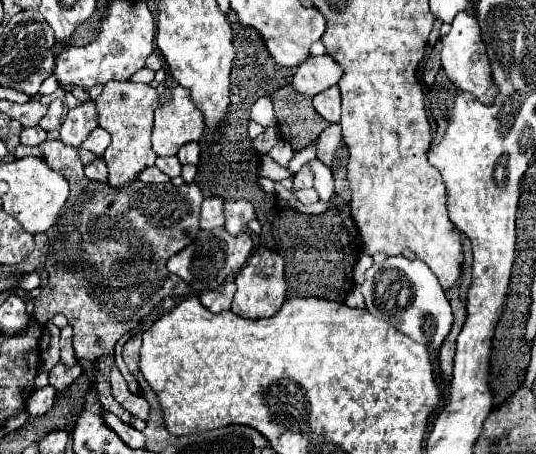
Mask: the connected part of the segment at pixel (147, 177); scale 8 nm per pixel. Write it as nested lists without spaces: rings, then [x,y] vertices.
[[[153,166],[153,168],[145,168],[145,172],[141,172],[139,180],[147,182],[147,184],[153,184],[153,182],[169,182],[171,178],[165,176],[157,166]]]

